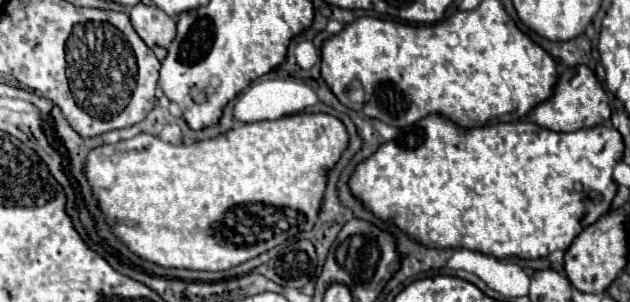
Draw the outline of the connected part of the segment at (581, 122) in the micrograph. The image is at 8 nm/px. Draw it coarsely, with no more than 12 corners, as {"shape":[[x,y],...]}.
{"shape":[[561,68],[529,118],[555,132],[607,124],[613,106],[593,70]]}

